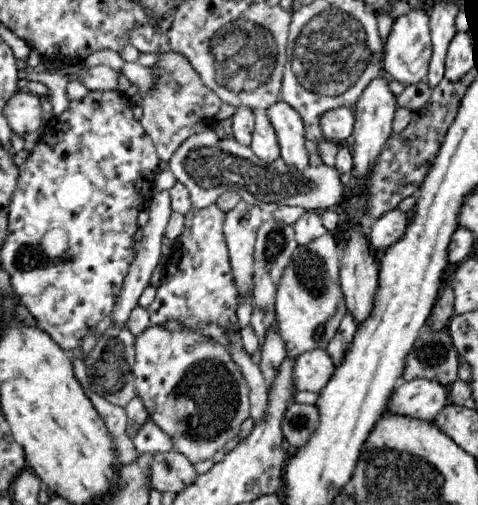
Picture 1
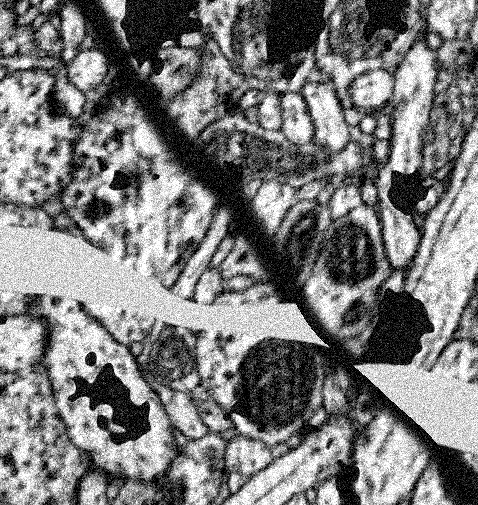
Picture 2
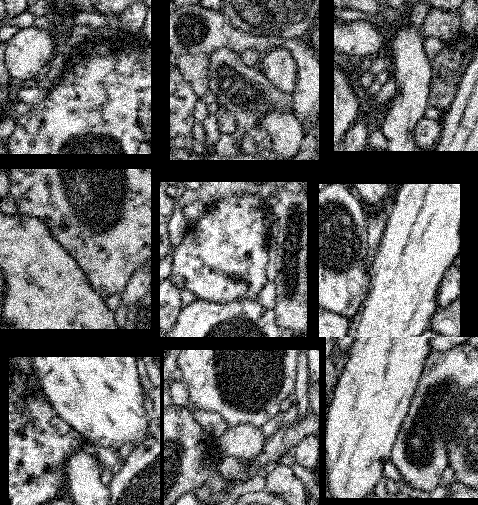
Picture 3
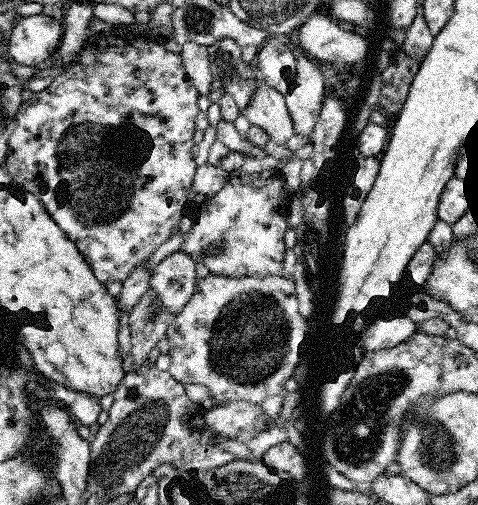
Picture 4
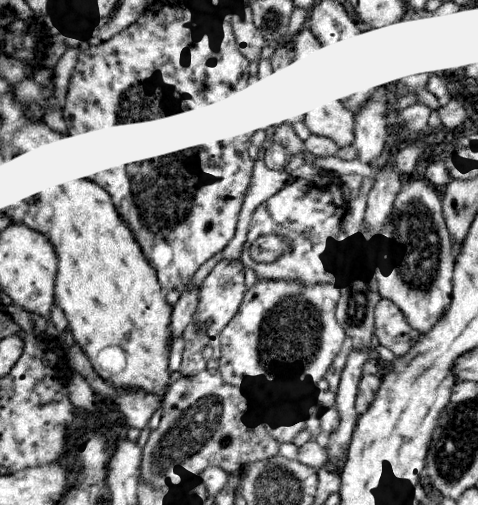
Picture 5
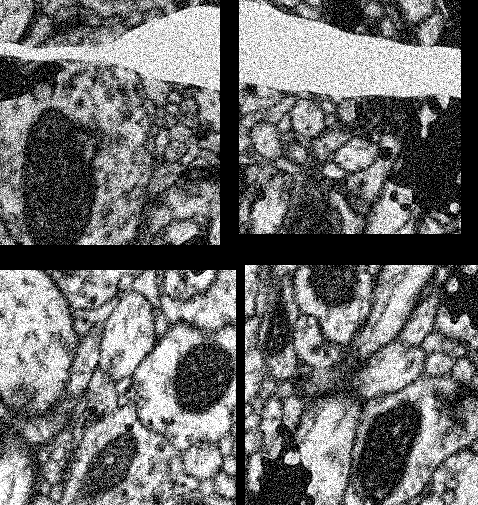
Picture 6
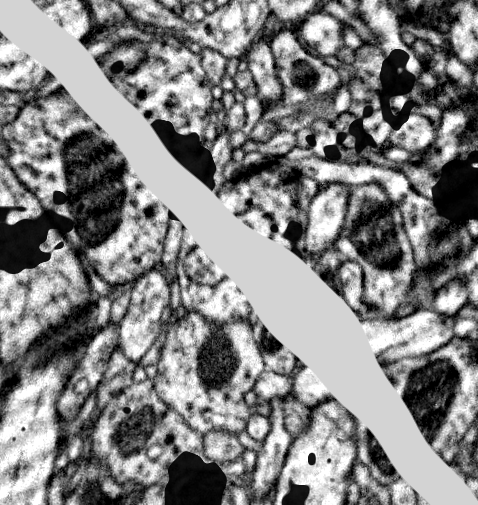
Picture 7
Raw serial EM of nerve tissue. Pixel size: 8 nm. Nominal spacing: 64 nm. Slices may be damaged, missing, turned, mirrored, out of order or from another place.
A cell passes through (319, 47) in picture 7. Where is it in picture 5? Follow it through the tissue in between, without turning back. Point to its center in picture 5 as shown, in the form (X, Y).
(376, 4)

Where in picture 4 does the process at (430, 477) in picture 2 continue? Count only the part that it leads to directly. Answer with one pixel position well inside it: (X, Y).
(431, 365)

